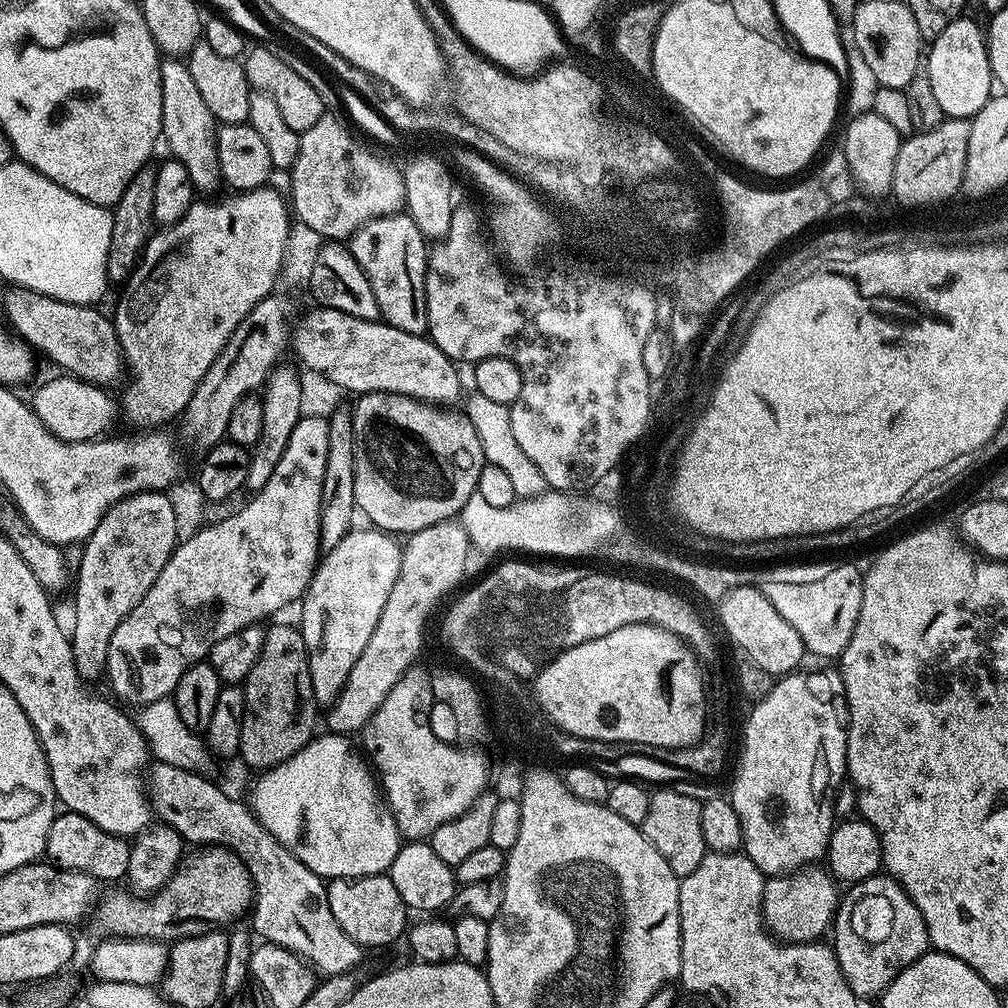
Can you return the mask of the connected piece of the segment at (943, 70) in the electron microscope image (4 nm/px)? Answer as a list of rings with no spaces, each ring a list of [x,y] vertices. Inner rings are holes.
[[[967,18],[955,20],[950,22],[950,26],[946,26],[946,30],[942,30],[942,34],[938,34],[936,40],[931,41],[929,48],[932,49],[929,52],[927,49],[926,52],[926,71],[934,89],[934,98],[938,98],[938,106],[942,106],[945,117],[968,120],[976,116],[978,110],[982,110],[982,106],[986,106],[986,102],[994,95],[994,75],[988,57],[985,29],[981,25],[979,28],[974,21],[967,20]]]

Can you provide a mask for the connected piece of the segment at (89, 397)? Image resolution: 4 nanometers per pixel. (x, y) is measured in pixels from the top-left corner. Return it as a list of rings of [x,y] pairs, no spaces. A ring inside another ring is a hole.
[[[56,374],[53,380],[48,380],[30,399],[30,407],[36,413],[36,417],[44,424],[46,430],[51,435],[56,436],[60,440],[94,440],[105,435],[104,430],[109,426],[114,412],[112,410],[112,402],[108,398],[103,387],[90,384],[86,380],[81,380],[79,376],[71,374]]]

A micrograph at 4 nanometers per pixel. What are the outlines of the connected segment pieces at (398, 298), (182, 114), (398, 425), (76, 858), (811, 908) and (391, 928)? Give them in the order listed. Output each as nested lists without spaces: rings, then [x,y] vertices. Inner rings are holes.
[[[397,214],[371,220],[352,233],[350,247],[374,290],[383,323],[406,330],[406,334],[411,336],[425,335],[428,331],[428,311],[424,276],[428,273],[429,249],[426,247],[426,238],[412,217]]]
[[[168,58],[161,63],[162,78],[162,133],[163,143],[168,143],[171,159],[182,162],[186,166],[186,174],[190,174],[190,182],[197,193],[212,192],[222,184],[216,134],[218,121],[210,114],[206,102],[202,102],[202,94],[190,74],[187,63],[180,58]]]
[[[366,392],[359,397],[356,408],[351,411],[354,422],[354,438],[356,439],[356,457],[354,458],[354,498],[357,509],[361,513],[365,512],[369,516],[371,523],[381,532],[397,534],[411,534],[422,530],[426,526],[441,524],[443,520],[452,520],[463,510],[464,503],[476,491],[476,483],[482,474],[484,465],[484,451],[482,442],[478,442],[478,430],[470,422],[470,418],[465,416],[463,411],[451,412],[451,407],[437,406],[435,403],[416,399],[413,396],[405,396],[398,392]]]
[[[61,811],[50,826],[44,851],[47,859],[56,867],[65,868],[67,872],[84,872],[97,882],[120,879],[123,881],[128,874],[129,841],[125,837],[102,830],[102,826],[96,826],[94,822],[90,822],[90,818],[82,818],[82,814]]]
[[[827,871],[812,872],[809,876],[805,874],[792,874],[787,878],[768,878],[764,881],[764,893],[760,902],[760,915],[762,924],[765,929],[777,941],[787,942],[790,944],[811,944],[819,941],[824,931],[829,931],[830,925],[833,923],[836,909],[838,907],[838,892],[836,896],[837,885],[834,883],[833,877]]]
[[[388,874],[336,878],[327,885],[327,889],[330,910],[334,918],[338,918],[338,926],[342,926],[354,943],[365,949],[384,948],[405,935],[410,924],[410,909],[404,904]]]

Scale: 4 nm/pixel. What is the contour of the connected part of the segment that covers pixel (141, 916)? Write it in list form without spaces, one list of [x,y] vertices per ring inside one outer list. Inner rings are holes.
[[[200,846],[192,850],[192,853],[189,851],[176,865],[176,871],[172,876],[151,894],[128,892],[112,892],[100,905],[95,905],[96,920],[108,931],[105,933],[109,937],[165,942],[185,940],[188,936],[201,936],[203,932],[228,926],[224,924],[238,919],[244,911],[245,915],[254,904],[254,883],[248,865],[239,854],[225,846]]]

